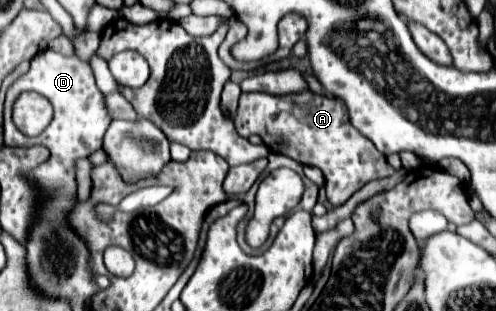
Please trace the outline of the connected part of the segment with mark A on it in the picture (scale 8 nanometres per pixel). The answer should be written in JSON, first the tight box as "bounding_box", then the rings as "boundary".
{"bounding_box":[234,90,396,206],"boundary":[[[302,90],[296,94],[284,94],[284,96],[272,96],[266,92],[250,92],[250,94],[240,96],[238,118],[234,120],[234,124],[236,124],[238,134],[242,134],[244,138],[248,138],[250,134],[258,134],[272,152],[290,156],[290,158],[298,160],[300,164],[320,168],[324,174],[324,180],[326,180],[326,184],[324,184],[326,196],[328,196],[332,206],[340,206],[342,202],[346,202],[366,182],[386,178],[386,176],[392,176],[396,172],[388,164],[386,156],[382,156],[370,140],[366,140],[362,134],[358,134],[358,130],[354,130],[354,126],[350,124],[346,104],[334,96],[316,94],[312,90]]]}

